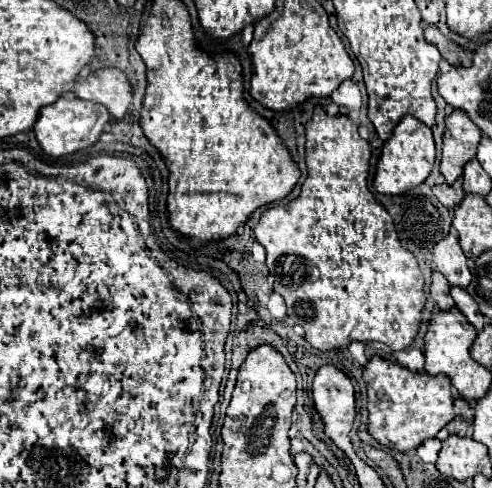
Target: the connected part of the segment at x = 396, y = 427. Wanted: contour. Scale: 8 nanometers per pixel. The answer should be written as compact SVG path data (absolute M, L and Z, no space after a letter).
M373 356L363 370L367 384L369 434L385 448L409 452L419 448L427 438L435 438L453 418L453 392L447 376L431 376L427 372L411 372L399 364Z

